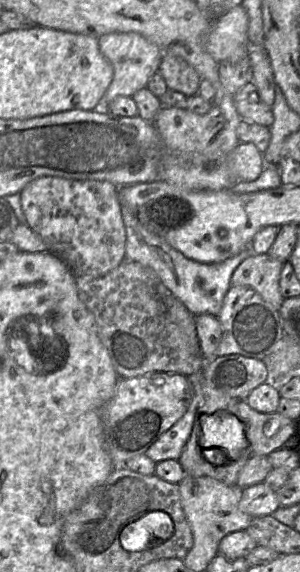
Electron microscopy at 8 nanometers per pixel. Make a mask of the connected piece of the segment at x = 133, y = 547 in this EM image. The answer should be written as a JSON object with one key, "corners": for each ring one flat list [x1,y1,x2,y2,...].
{"corners":[[153,510,126,524,120,541,125,550,135,552,161,543,173,533,174,523,170,515,161,510]]}

